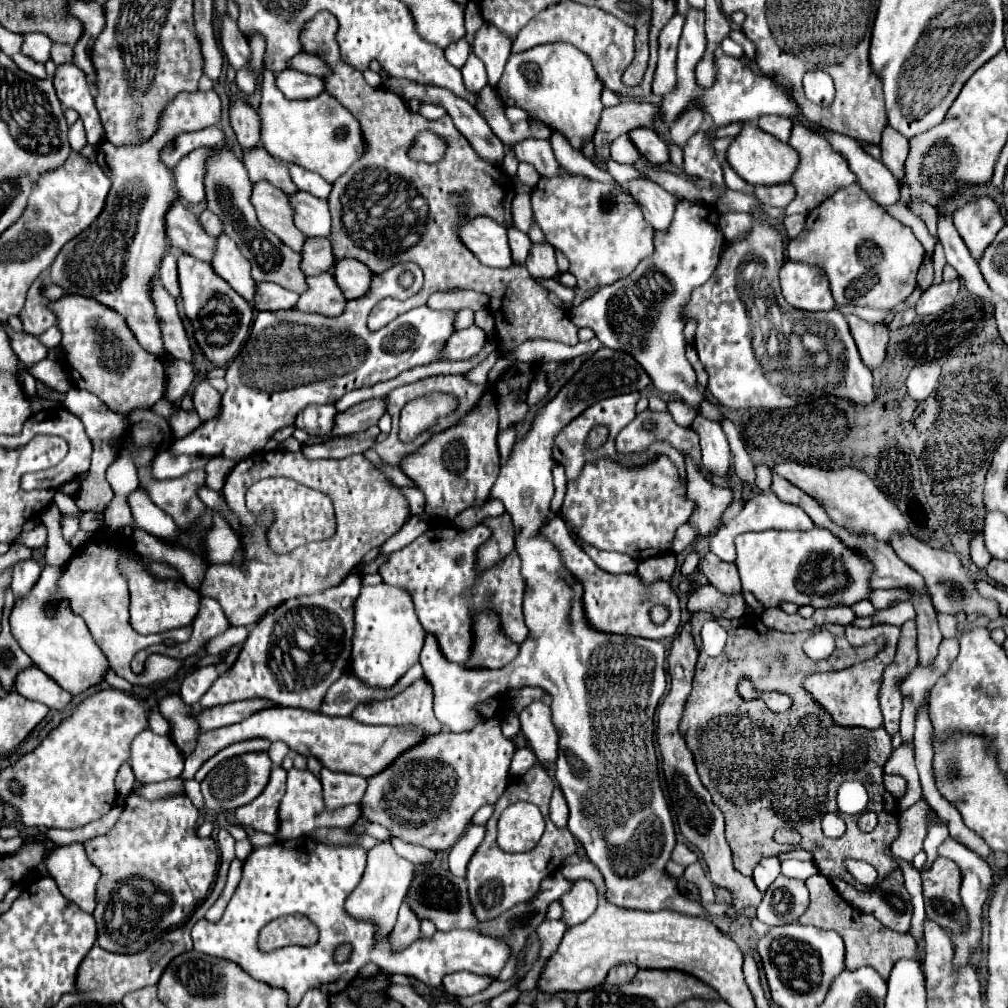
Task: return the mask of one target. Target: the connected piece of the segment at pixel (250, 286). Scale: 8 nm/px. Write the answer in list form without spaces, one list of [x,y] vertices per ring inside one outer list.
[[[227,235],[219,237],[217,251],[215,251],[211,265],[213,265],[215,273],[221,275],[253,307],[257,283],[251,277],[249,261],[243,257],[243,253],[235,245],[235,241],[231,241],[231,237],[227,237]]]

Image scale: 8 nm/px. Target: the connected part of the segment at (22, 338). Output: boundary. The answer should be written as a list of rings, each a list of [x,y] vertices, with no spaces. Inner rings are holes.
[[[3,325],[3,329],[7,329],[11,347],[23,365],[33,365],[45,357],[45,345],[39,341],[39,337],[25,331],[15,331],[9,325]]]

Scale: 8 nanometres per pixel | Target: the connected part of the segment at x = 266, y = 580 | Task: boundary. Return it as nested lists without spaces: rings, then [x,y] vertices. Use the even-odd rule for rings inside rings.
[[[259,451],[235,465],[229,473],[223,495],[229,507],[241,519],[247,547],[247,559],[241,567],[233,565],[211,565],[201,583],[201,595],[213,597],[221,603],[231,625],[253,627],[257,625],[271,609],[281,605],[291,597],[313,595],[323,589],[339,585],[355,565],[375,547],[381,547],[393,533],[397,533],[403,523],[409,519],[411,509],[401,493],[401,489],[373,463],[363,455],[351,455],[345,459],[319,459],[309,461],[301,453],[287,451]],[[265,477],[289,477],[305,487],[313,487],[331,497],[337,517],[337,531],[331,539],[313,541],[303,547],[293,549],[291,553],[277,555],[269,547],[267,529],[273,521],[273,514],[263,511],[259,515],[251,513],[245,505],[247,489]]]

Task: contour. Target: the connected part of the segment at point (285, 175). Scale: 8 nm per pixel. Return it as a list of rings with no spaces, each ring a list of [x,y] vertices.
[[[255,147],[251,151],[245,151],[245,169],[249,173],[249,179],[253,183],[257,181],[269,181],[271,185],[279,187],[285,193],[297,193],[287,167],[281,161],[275,161],[263,147]]]

